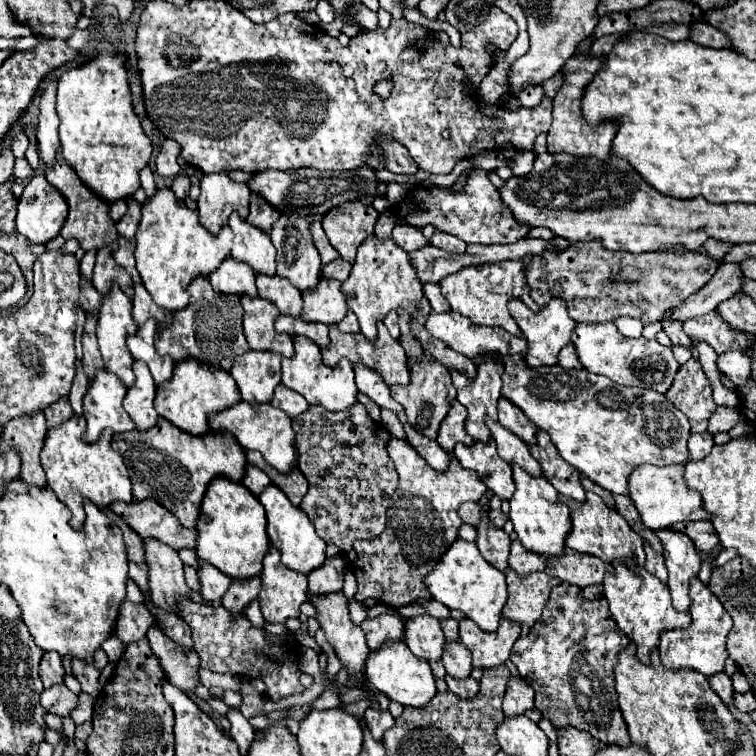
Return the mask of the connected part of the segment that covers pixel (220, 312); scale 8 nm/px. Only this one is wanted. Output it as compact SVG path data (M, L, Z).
M196 276L194 284L190 284L190 288L188 288L188 294L190 294L190 304L186 308L182 308L182 312L174 312L174 318L172 318L170 326L164 326L164 328L158 330L158 338L156 338L158 354L160 356L168 354L168 356L174 358L174 362L180 362L188 356L194 356L194 358L202 360L204 364L230 370L234 358L238 354L244 354L244 352L250 350L250 346L246 342L246 336L242 332L242 312L244 310L240 306L240 298L238 296L218 296L210 288L210 282L204 276Z

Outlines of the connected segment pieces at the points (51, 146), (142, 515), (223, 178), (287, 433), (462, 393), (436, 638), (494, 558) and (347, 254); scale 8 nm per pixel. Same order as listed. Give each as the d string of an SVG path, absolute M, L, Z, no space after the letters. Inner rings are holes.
M50 82L40 98L40 122L38 122L38 152L46 166L54 164L58 140L58 116L56 116L56 82Z
M154 500L116 502L112 510L142 538L158 538L174 550L196 546L196 530L182 528L174 514L166 512L160 504L154 504Z
M226 170L220 174L204 174L200 178L198 216L210 232L218 232L234 210L244 220L248 216L248 202L250 188L246 184L230 180Z
M240 400L238 404L234 404L222 412L214 412L214 416L210 416L210 428L228 430L238 440L238 444L242 444L242 448L262 452L266 462L272 464L282 474L288 474L292 470L292 466L296 464L294 430L292 430L290 418L282 410L274 408L272 404L262 404L256 410L252 404L246 404L244 400Z
M486 354L484 360L478 364L474 380L452 370L452 384L458 390L456 400L468 410L464 426L466 432L474 436L474 440L490 440L490 430L486 428L484 418L490 416L492 420L496 420L496 404L502 388L502 372L504 364L500 360L494 360L492 354Z
M420 614L406 620L404 642L410 646L414 656L432 662L442 658L446 638L440 628L440 622L434 620L434 616Z
M488 490L482 500L478 500L478 506L482 510L482 516L480 516L480 522L476 524L476 532L478 532L478 538L476 538L476 546L480 550L480 554L488 560L488 564L492 564L494 568L498 568L500 572L506 572L508 568L508 552L510 552L510 536L494 526L488 518L488 512L490 512L490 498L492 498L492 492Z
M346 202L322 218L322 228L330 240L330 244L340 252L340 256L348 262L354 262L356 250L364 238L374 234L374 224L378 220L378 212L372 206L362 202Z

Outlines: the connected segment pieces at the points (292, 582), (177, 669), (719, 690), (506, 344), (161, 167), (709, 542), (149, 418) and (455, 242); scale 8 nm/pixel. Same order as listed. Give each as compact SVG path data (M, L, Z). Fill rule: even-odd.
M270 546L268 554L264 556L262 562L262 590L260 590L260 608L262 608L262 616L268 622L284 622L286 618L298 618L300 616L300 604L308 600L308 582L306 582L306 574L294 572L290 568L286 568L280 562L278 556L278 548Z
M156 624L148 630L148 640L154 656L158 656L162 670L172 686L180 690L192 690L200 684L198 680L198 654L194 650L186 650L184 646L170 640Z
M718 672L718 674L710 676L708 682L710 682L712 690L722 698L724 704L728 704L728 702L732 700L732 694L734 694L734 690L732 690L732 680L730 680L724 672Z
M430 312L428 320L426 320L426 328L434 338L440 338L452 350L456 350L468 358L480 356L484 352L498 352L502 356L510 356L510 354L526 356L526 338L522 334L510 336L510 334L502 332L502 328L482 328L482 326L470 324L470 320L466 320L466 316L460 316L458 312L446 312L446 314Z
M164 138L162 142L162 150L156 158L156 168L158 168L158 174L164 176L164 178L172 178L180 172L180 166L178 166L178 156L180 156L180 150L178 148L178 142L170 140L170 138Z
M708 520L694 524L676 524L674 528L686 534L694 542L694 546L702 552L712 552L718 546L718 534L714 532L714 526Z
M140 360L134 362L132 370L134 370L134 376L136 376L136 382L126 392L124 410L134 420L136 428L144 432L144 430L152 428L156 424L156 420L158 420L158 412L154 408L156 384L154 384L154 380L150 376L150 370Z
M436 230L434 236L430 238L430 244L432 244L432 246L438 246L438 248L442 248L442 250L446 250L446 252L452 252L452 254L460 254L460 250L466 250L467 248L466 242L454 238L454 236L450 236L450 234L438 232L438 230Z

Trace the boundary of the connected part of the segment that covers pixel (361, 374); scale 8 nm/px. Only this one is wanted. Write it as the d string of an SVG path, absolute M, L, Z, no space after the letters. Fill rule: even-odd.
M354 364L354 376L356 376L356 386L362 394L372 398L378 406L388 408L392 412L400 412L402 406L390 396L390 386L382 380L378 372L372 368L366 368L364 364Z

